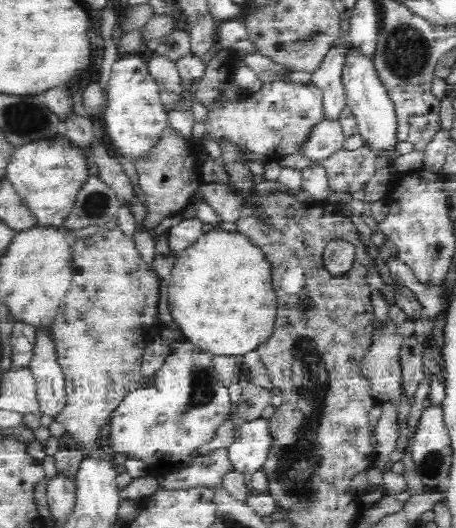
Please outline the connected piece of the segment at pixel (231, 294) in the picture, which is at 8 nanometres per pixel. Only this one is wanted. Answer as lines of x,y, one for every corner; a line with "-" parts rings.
225,227
221,231
201,234
189,249
176,255
167,287
172,324
181,331
186,341
203,353
211,356
244,356
248,351
255,350
259,341
265,342
276,327
273,307
275,291
271,285
271,271
265,254
244,235

